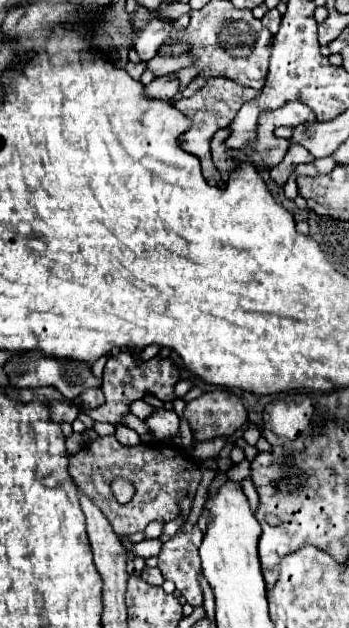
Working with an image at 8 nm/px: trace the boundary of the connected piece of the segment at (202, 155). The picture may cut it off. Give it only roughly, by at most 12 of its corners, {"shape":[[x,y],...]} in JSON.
{"shape":[[210,78],[174,106],[192,120],[180,146],[216,178],[210,138],[258,92]]}

